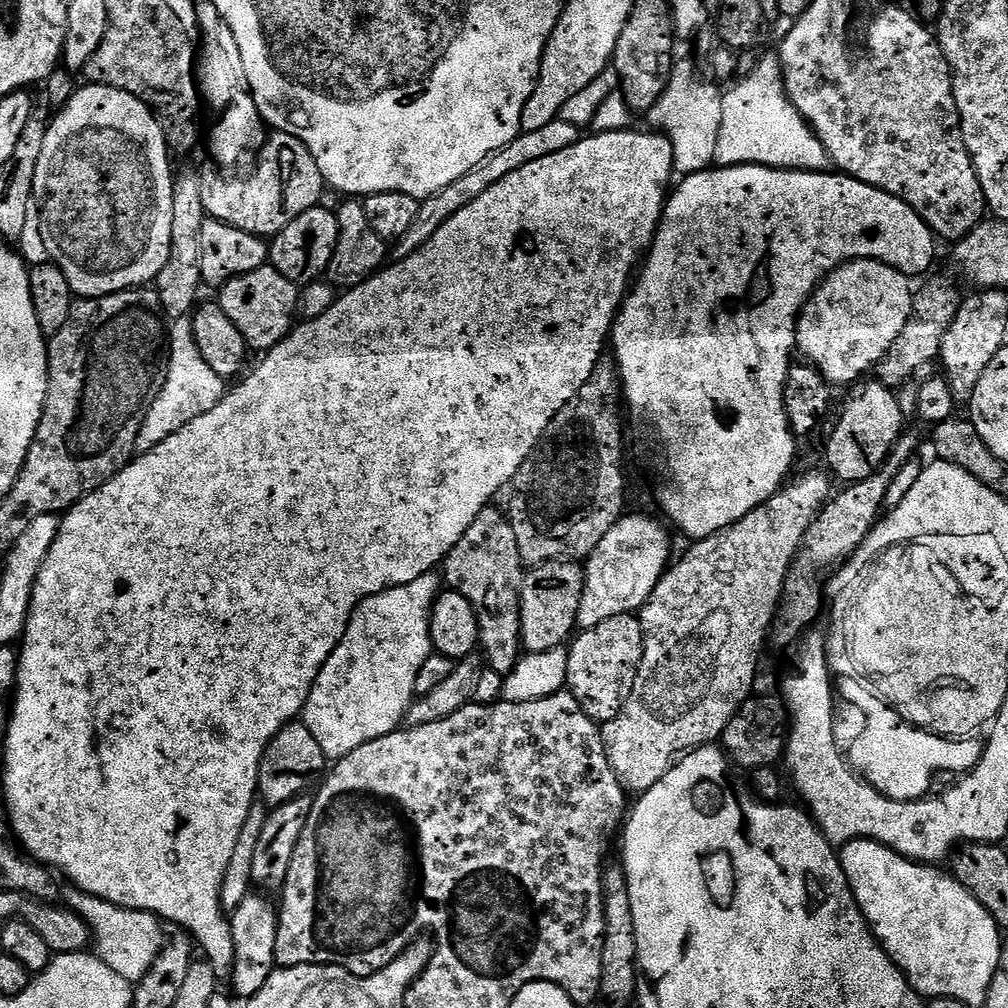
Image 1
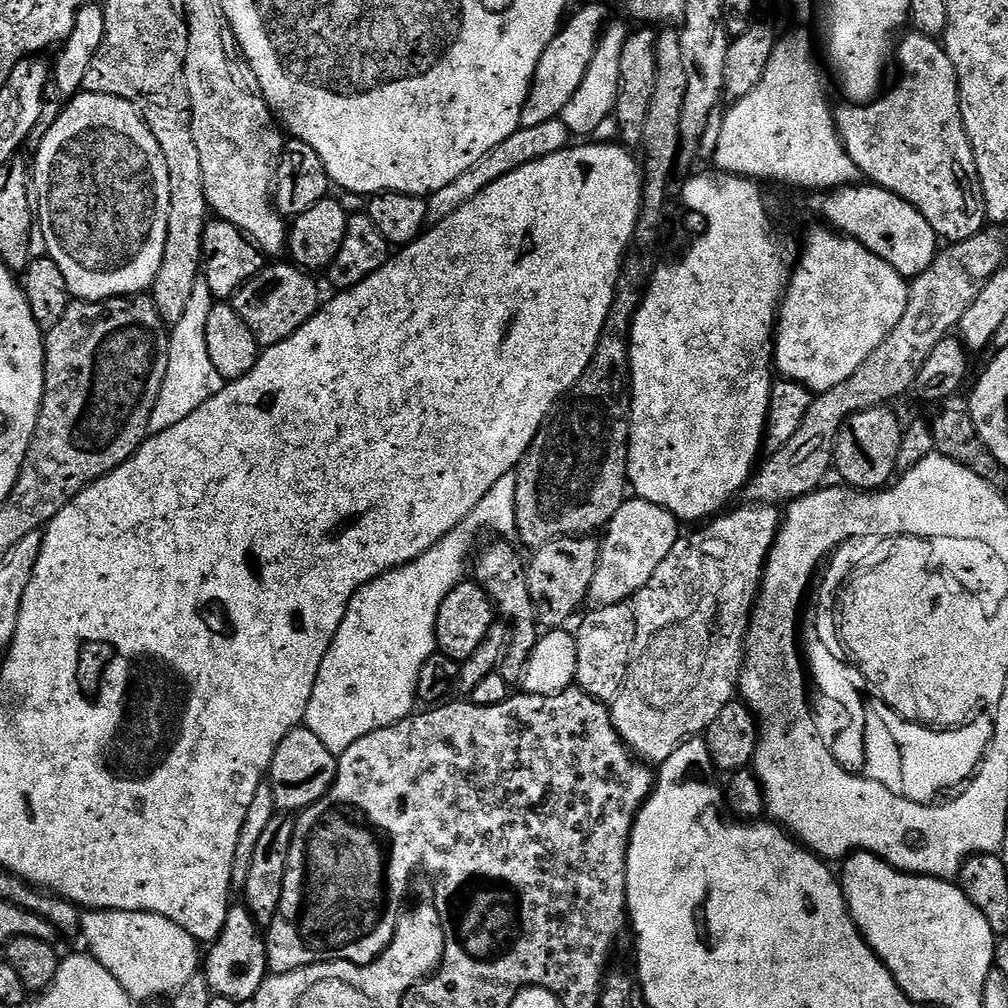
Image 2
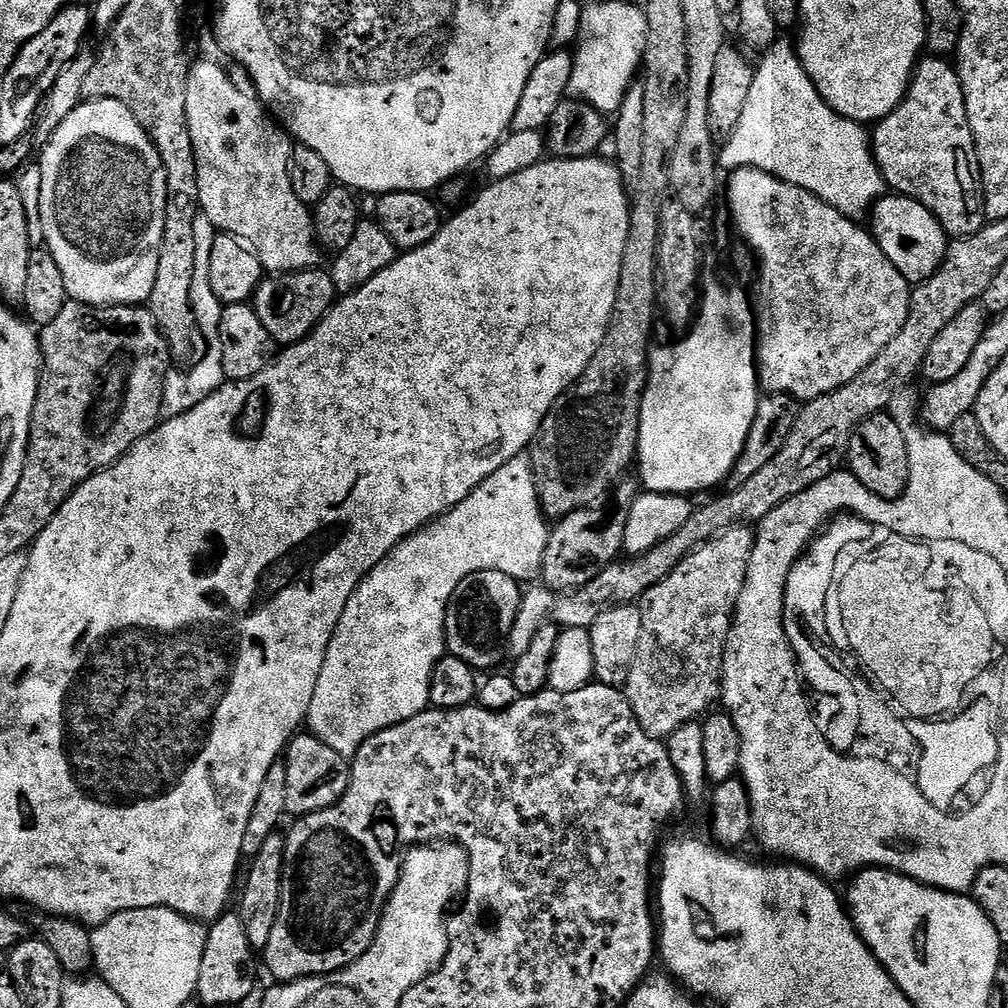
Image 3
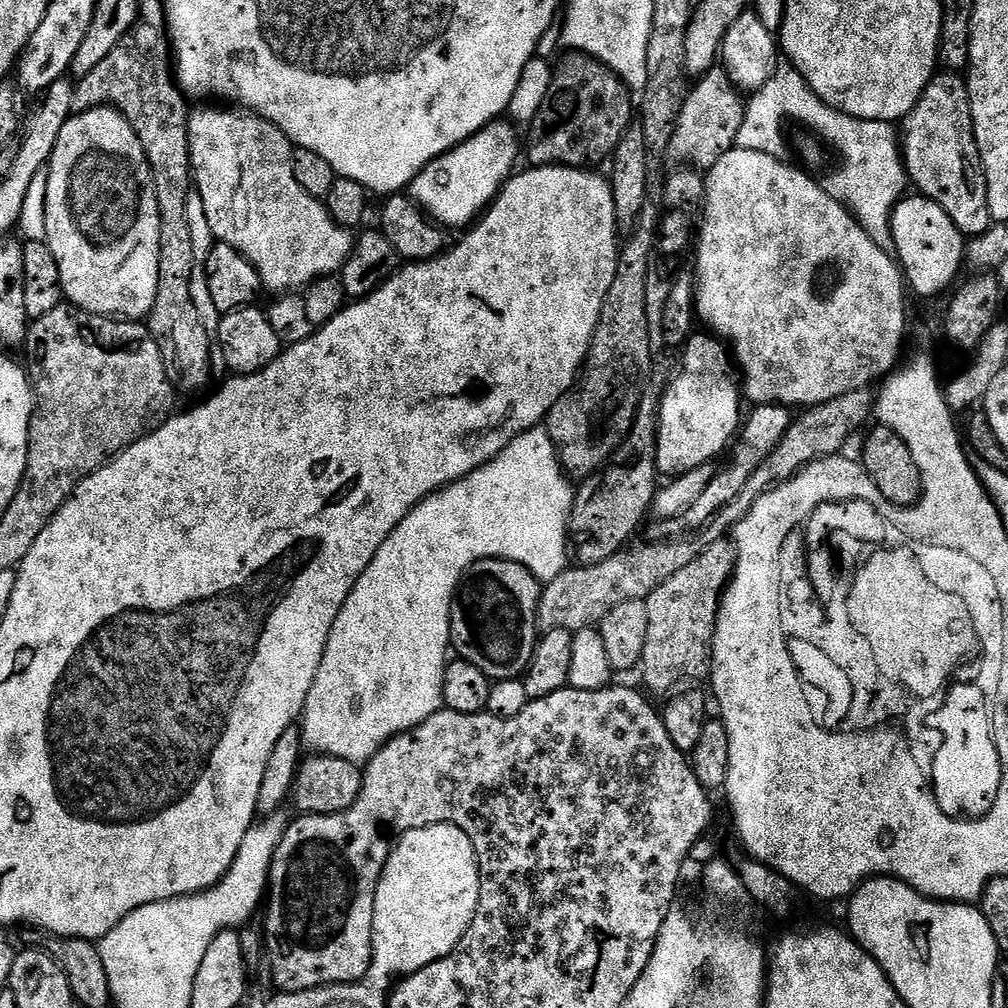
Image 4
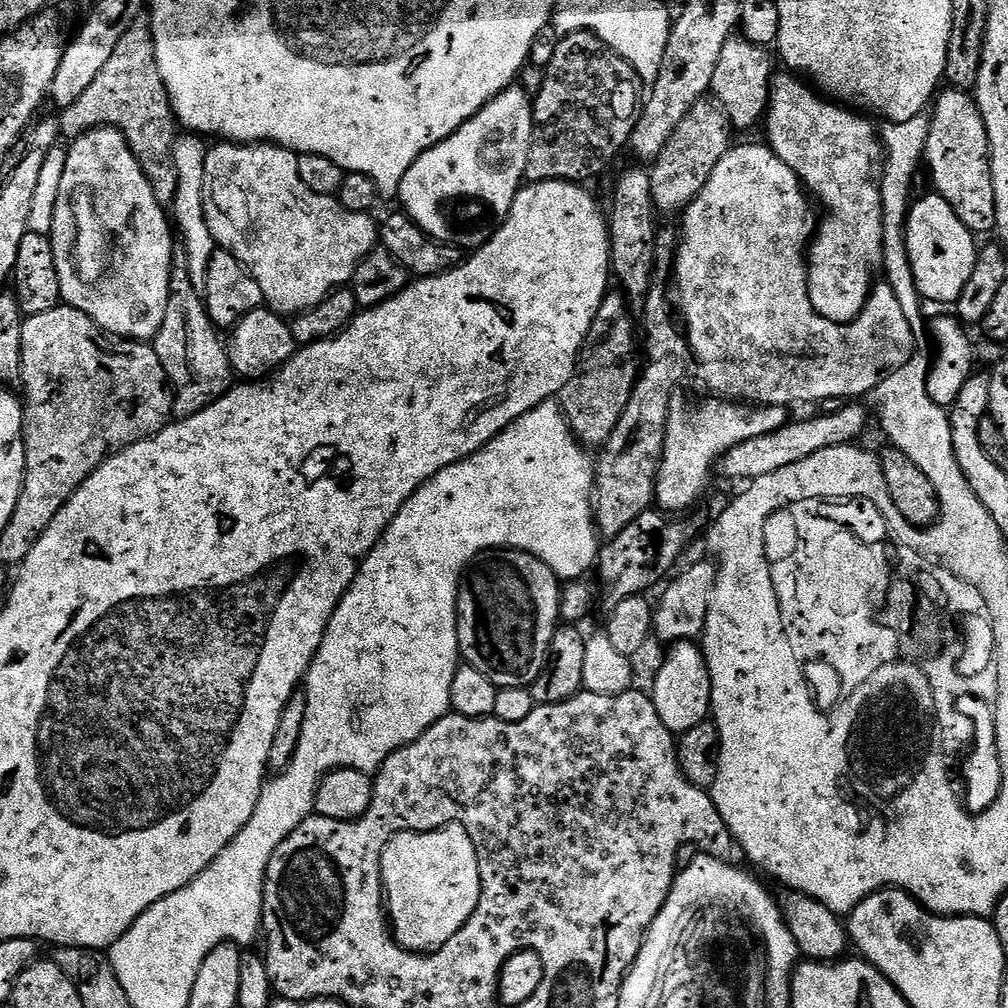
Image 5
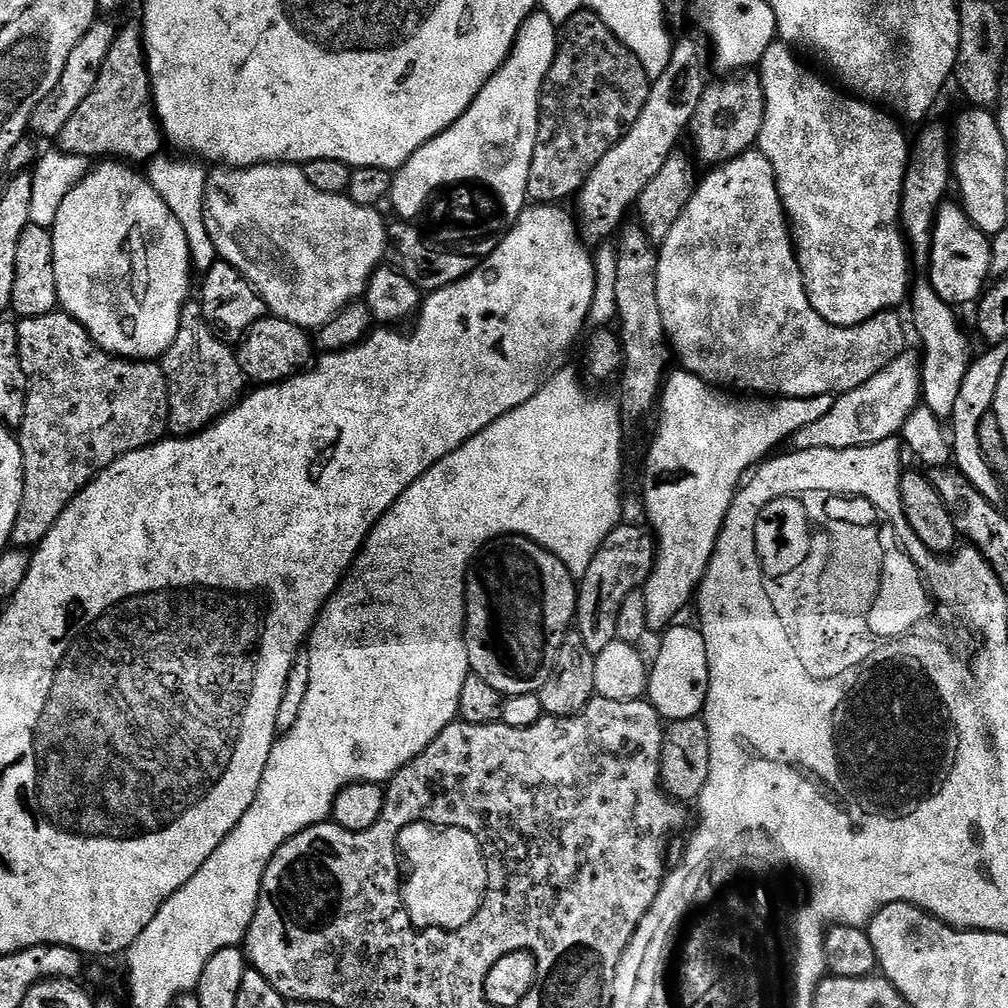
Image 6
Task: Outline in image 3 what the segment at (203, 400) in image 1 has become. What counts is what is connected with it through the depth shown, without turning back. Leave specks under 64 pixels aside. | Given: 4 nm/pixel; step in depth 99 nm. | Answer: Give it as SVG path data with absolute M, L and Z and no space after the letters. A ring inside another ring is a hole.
M197 214L194 218L194 282L190 286L190 302L196 319L196 328L200 331L202 355L191 365L193 368L189 370L188 376L169 375L168 382L164 386L162 410L160 411L164 420L178 418L182 414L194 410L194 406L198 406L198 402L210 398L210 394L217 392L226 382L222 366L222 346L220 345L220 323L225 305L221 304L210 290L210 250L214 247L216 235L218 233L210 222L210 218Z

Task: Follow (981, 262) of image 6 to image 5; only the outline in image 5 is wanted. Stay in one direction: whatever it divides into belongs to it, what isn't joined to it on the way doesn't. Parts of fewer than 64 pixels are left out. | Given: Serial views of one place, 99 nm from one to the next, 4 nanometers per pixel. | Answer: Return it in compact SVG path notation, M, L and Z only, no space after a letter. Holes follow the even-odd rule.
M929 194L911 205L905 222L906 250L913 267L914 282L925 301L955 305L970 279L970 273L974 271L978 251L976 240L977 237L965 226L962 218L954 214L946 198Z

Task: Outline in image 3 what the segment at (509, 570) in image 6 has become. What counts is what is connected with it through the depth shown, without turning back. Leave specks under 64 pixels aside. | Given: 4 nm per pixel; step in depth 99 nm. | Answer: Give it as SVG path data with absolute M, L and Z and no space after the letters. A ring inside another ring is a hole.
M478 570L462 579L446 610L443 641L447 651L474 669L494 667L500 660L502 641L518 618L521 595L521 581L501 570Z

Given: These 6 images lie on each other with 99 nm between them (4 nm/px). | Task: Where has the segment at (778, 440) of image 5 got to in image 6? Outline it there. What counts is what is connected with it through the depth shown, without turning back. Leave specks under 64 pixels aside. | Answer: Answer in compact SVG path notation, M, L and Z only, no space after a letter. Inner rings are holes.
M901 354L894 358L882 371L874 374L874 378L870 378L870 382L862 382L862 386L858 386L854 390L839 393L833 399L830 411L825 416L818 418L818 422L810 422L810 426L798 430L791 436L791 447L798 452L802 450L818 450L819 448L846 450L847 448L865 448L867 444L882 444L891 441L891 436L894 434L896 436L901 431L906 420L910 418L911 412L921 403L921 361L917 357L915 360L914 357L908 355Z

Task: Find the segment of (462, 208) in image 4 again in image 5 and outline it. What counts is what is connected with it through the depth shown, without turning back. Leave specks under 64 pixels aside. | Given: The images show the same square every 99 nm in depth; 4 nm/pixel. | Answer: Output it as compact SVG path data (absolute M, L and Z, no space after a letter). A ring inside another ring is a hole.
M513 86L499 92L474 118L454 130L450 138L438 142L406 170L398 193L399 207L433 240L444 236L444 220L440 220L438 206L444 196L456 196L456 192L472 192L472 196L484 196L500 212L508 212L514 206L514 198L525 183L524 171L530 158L532 141L532 100L523 87Z

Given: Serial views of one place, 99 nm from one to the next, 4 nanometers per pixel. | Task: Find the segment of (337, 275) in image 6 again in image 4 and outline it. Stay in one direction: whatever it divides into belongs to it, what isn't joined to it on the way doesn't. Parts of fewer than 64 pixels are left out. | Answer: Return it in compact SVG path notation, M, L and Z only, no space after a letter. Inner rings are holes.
M224 108L193 111L188 118L194 188L200 193L202 206L206 206L206 222L210 222L213 237L219 243L234 246L234 250L241 252L259 274L261 285L267 291L269 288L276 292L272 294L288 294L303 289L315 280L339 273L352 254L353 233L335 224L327 207L298 186L292 165L294 145L288 135L255 114L241 114Z

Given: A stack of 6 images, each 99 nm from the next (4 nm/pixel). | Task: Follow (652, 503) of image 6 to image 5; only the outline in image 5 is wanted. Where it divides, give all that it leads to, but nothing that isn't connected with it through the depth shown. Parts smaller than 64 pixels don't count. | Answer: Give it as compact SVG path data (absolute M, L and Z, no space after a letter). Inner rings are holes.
M683 394L673 396L670 402L670 410L668 411L668 425L666 426L666 438L664 439L664 457L660 459L660 475L656 482L656 498L655 503L659 505L665 513L668 514L684 514L687 508L692 508L700 499L705 499L704 491L708 488L708 483L712 480L712 472L714 476L714 469L719 465L722 457L728 453L734 446L738 446L742 442L746 442L752 438L762 438L762 434L770 434L774 430L778 430L783 424L789 423L790 415L788 416L789 409L783 404L766 404L763 406L753 406L747 402L733 402L723 398L707 398L701 404L691 404Z

